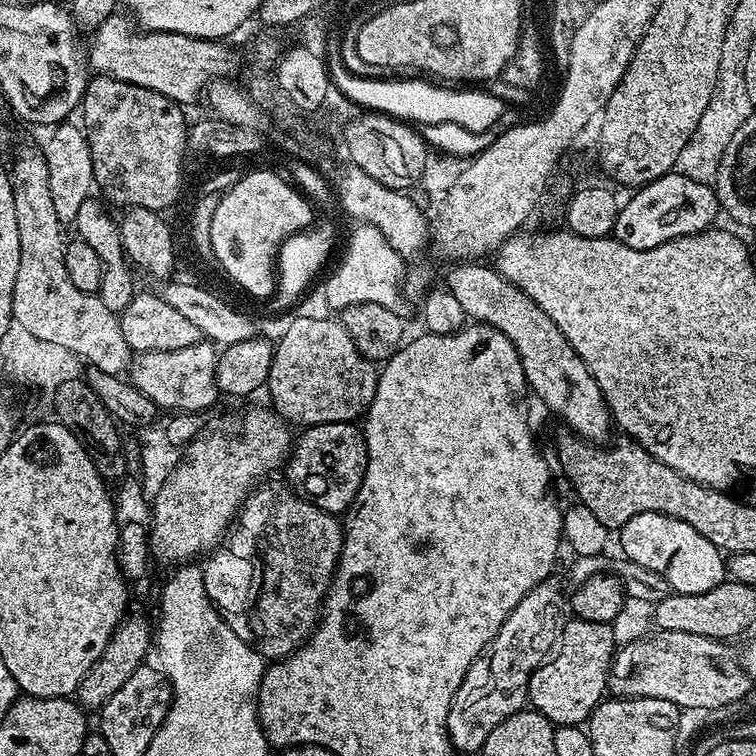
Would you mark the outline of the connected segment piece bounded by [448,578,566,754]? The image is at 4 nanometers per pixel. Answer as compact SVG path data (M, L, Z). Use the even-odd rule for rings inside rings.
M549 578L534 586L534 590L530 590L530 594L526 594L526 598L522 598L522 602L514 606L506 622L502 622L502 630L498 630L495 638L480 651L478 658L474 658L470 670L466 670L466 678L462 678L456 697L452 699L452 708L448 711L448 737L452 739L452 747L457 753L479 753L490 730L494 730L494 726L498 726L498 722L502 722L510 714L519 712L525 707L530 678L534 670L553 655L560 631L564 629L566 623L566 596L560 593L560 588L554 581L555 579Z

